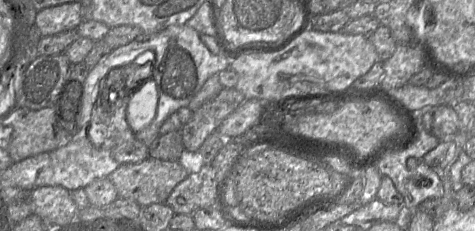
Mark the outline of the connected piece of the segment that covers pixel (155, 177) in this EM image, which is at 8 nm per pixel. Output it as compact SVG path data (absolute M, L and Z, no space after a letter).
M148 157L137 163L121 164L109 175L118 197L131 199L141 207L165 203L175 186L188 176L177 161Z

